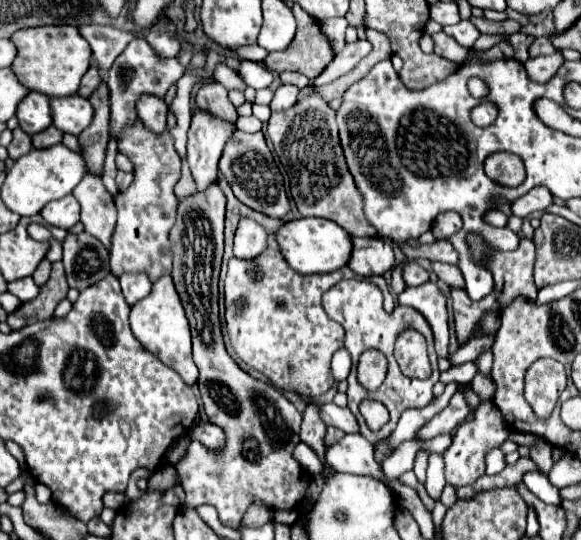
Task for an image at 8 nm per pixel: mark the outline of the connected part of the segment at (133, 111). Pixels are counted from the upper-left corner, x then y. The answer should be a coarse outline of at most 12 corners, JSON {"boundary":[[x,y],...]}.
{"boundary":[[135,38],[107,72],[109,136],[137,120],[143,94],[163,98],[186,69]]}

